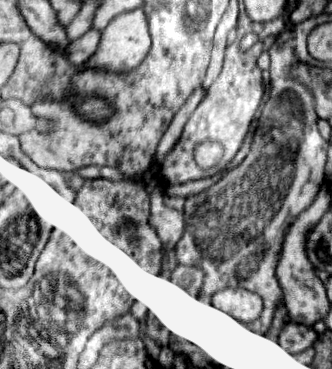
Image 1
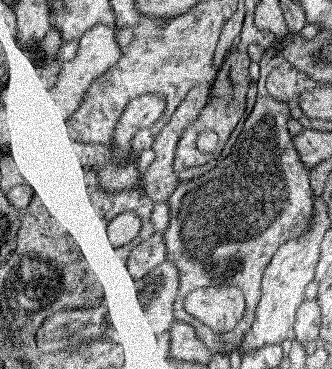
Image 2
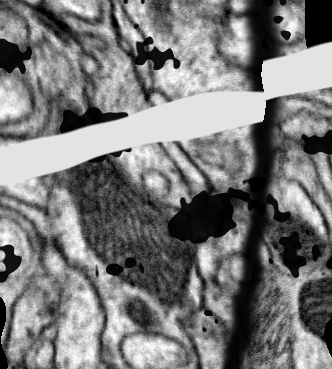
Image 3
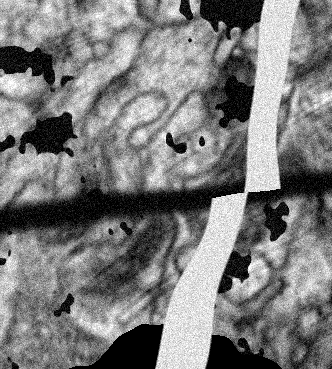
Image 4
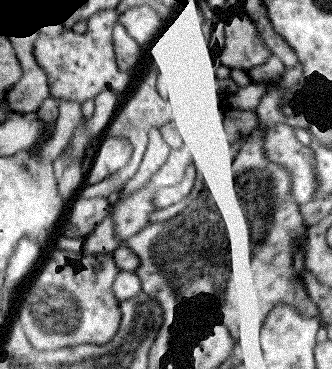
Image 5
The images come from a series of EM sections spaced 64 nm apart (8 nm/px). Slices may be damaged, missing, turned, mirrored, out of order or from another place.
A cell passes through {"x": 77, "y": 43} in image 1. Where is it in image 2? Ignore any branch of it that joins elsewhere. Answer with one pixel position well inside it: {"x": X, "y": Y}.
{"x": 69, "y": 49}

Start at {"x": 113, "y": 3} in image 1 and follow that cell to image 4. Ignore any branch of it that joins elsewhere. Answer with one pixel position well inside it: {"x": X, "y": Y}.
{"x": 99, "y": 6}

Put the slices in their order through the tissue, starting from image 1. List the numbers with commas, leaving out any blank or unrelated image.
1, 3, 2, 4, 5

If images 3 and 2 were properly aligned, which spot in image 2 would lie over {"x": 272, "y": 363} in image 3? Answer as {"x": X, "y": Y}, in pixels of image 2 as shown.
{"x": 1, "y": 361}

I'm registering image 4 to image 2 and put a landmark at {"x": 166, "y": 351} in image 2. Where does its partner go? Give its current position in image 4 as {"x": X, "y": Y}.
{"x": 155, "y": 306}

